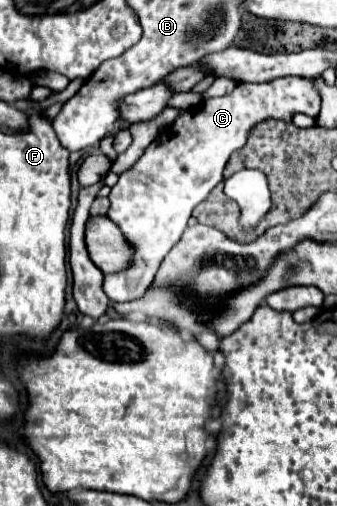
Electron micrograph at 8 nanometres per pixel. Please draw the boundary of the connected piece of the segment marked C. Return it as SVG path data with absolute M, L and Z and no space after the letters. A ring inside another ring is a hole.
M278 77L268 83L238 83L230 95L210 97L202 101L202 105L194 107L192 111L182 111L176 117L176 121L170 127L166 127L146 147L144 155L130 169L120 173L118 183L112 187L108 195L112 203L108 209L108 219L114 221L114 225L124 233L124 239L132 245L132 257L130 257L130 265L124 271L104 275L104 293L108 295L110 301L134 301L144 295L160 263L164 261L168 251L180 241L182 233L186 231L192 209L208 197L208 193L218 185L218 181L222 181L222 169L228 157L246 143L248 131L256 123L270 119L270 117L290 121L294 113L306 113L310 117L316 117L320 113L318 91L310 87L308 79Z

